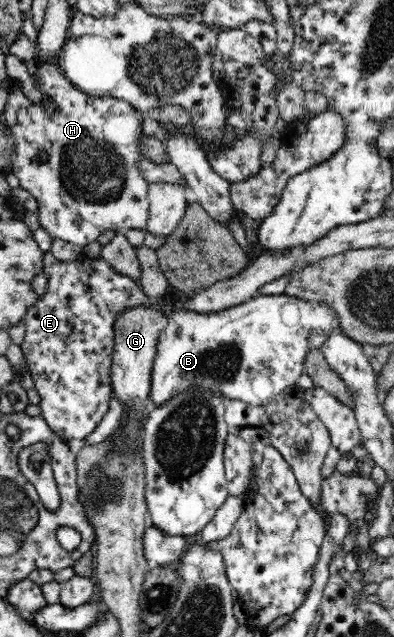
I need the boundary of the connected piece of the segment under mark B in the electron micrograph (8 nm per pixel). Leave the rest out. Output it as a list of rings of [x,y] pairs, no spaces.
[[[255,295],[245,303],[223,311],[201,313],[190,309],[177,310],[159,334],[156,355],[151,369],[151,387],[148,393],[149,414],[165,405],[182,391],[203,389],[216,397],[239,400],[251,406],[266,406],[283,389],[294,385],[305,374],[303,361],[311,347],[320,348],[334,332],[342,331],[336,311],[323,302],[305,302],[295,296]]]

